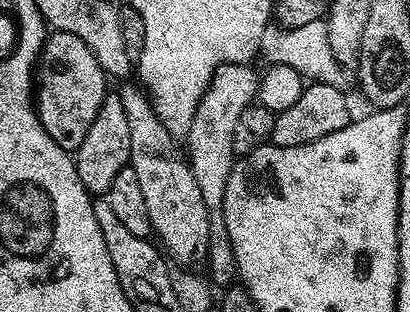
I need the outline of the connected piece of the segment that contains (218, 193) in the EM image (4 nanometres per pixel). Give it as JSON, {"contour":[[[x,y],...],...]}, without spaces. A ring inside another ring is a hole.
{"contour":[[[223,64],[216,69],[209,85],[200,99],[192,117],[191,127],[185,136],[185,153],[192,174],[202,192],[203,203],[209,208],[208,215],[208,255],[206,266],[209,265],[210,282],[219,289],[228,288],[236,280],[237,264],[234,249],[231,247],[227,232],[226,220],[223,217],[223,199],[226,195],[227,179],[233,170],[237,154],[232,146],[236,120],[240,112],[256,100],[260,76],[250,64]],[[219,286],[219,287],[218,287]]]}

